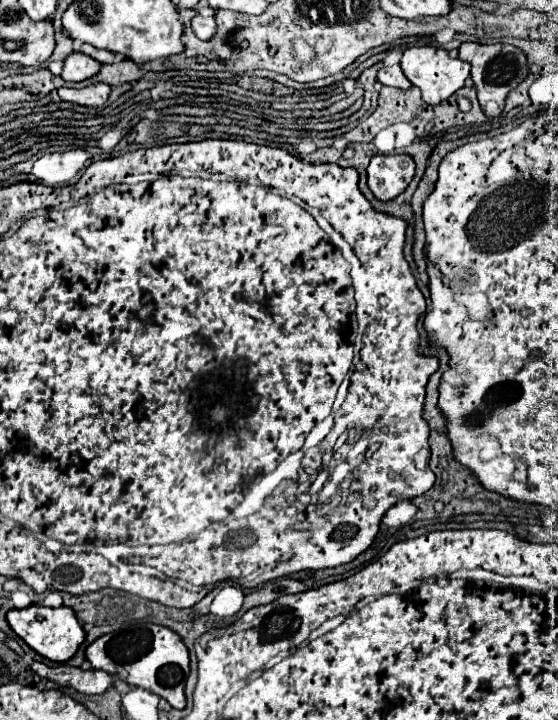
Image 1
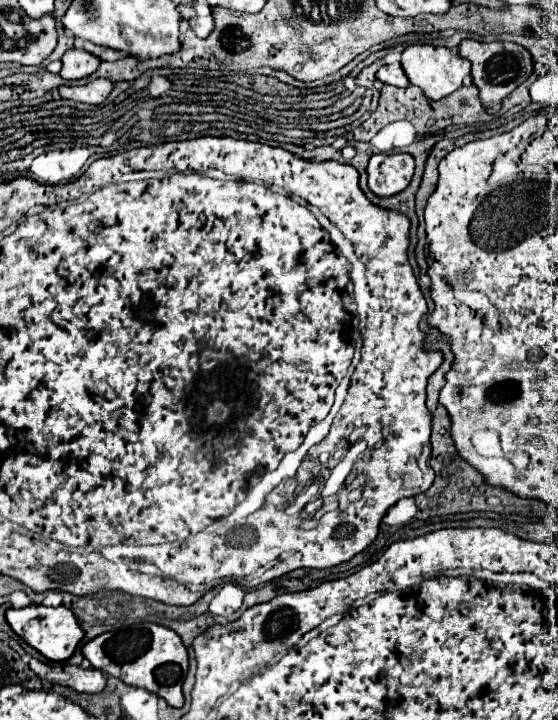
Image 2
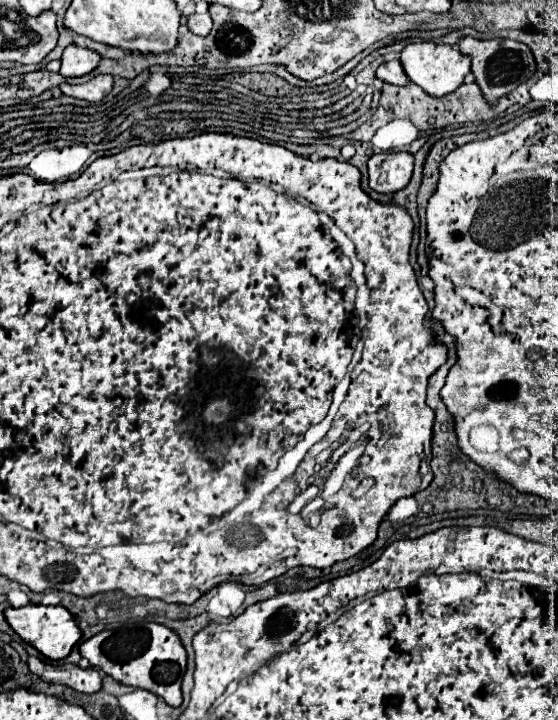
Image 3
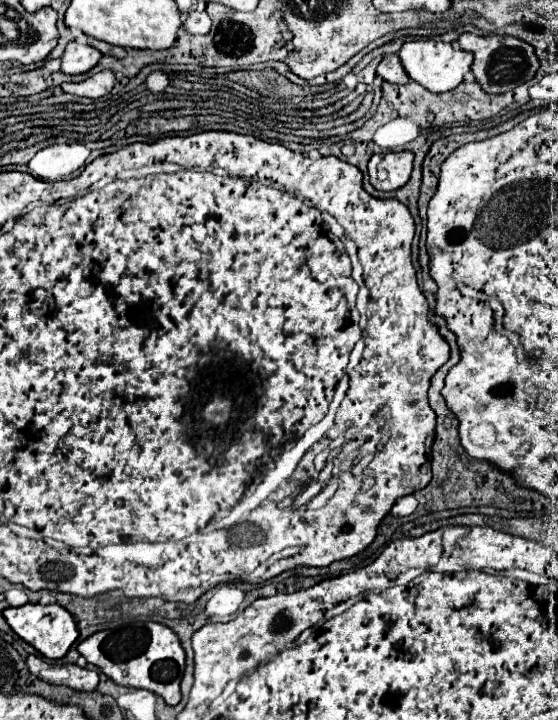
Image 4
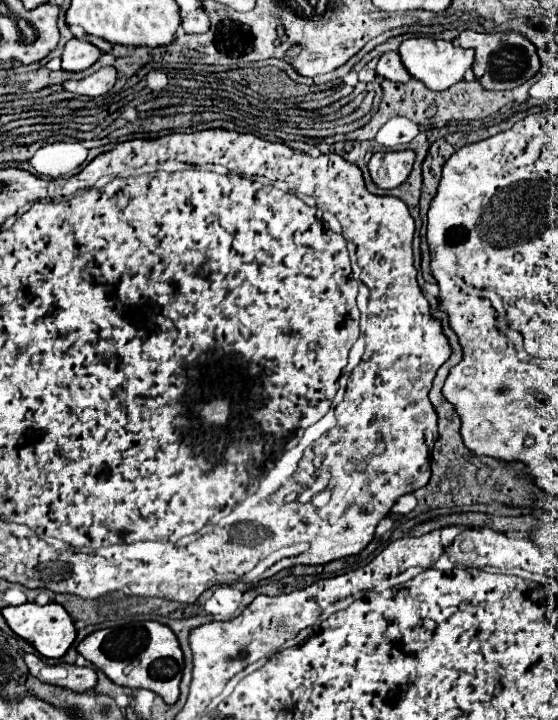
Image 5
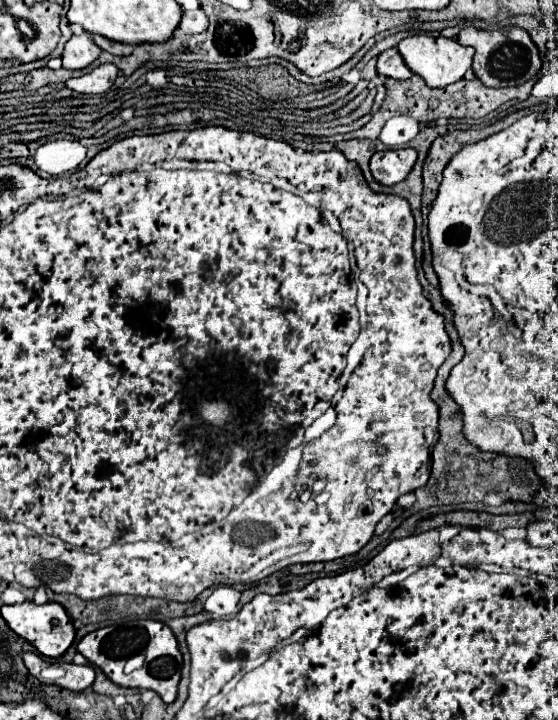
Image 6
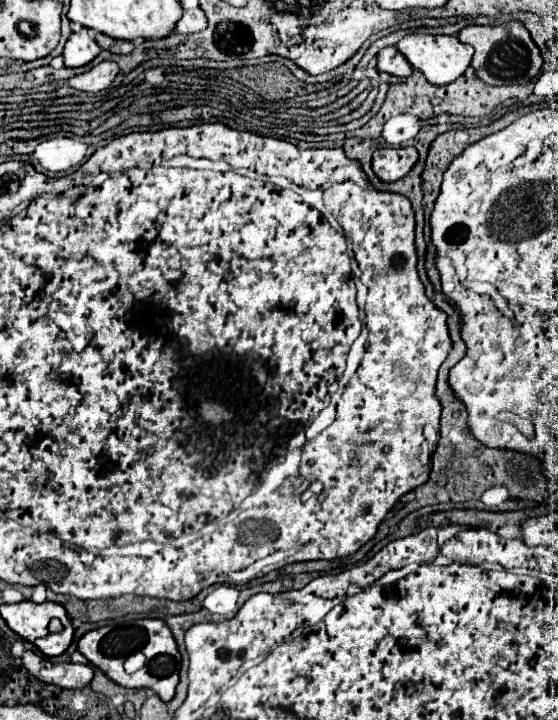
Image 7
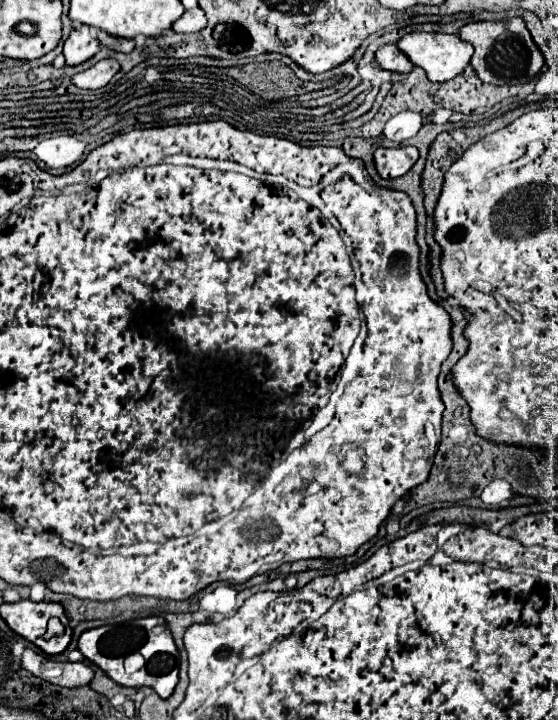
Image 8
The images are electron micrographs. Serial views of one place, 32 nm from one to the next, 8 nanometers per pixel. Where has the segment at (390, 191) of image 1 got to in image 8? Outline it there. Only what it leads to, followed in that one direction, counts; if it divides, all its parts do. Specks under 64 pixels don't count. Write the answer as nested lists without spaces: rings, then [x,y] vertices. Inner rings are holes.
[[[414,146],[400,148],[378,148],[374,152],[374,166],[382,178],[404,176],[418,160],[418,150]]]

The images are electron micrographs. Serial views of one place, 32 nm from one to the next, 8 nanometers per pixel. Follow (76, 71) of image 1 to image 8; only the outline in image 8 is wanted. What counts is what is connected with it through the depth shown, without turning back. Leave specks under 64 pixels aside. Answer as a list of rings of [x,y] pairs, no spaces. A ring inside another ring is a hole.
[[[84,26],[80,30],[72,30],[72,34],[68,36],[64,44],[64,58],[68,66],[78,66],[90,60],[98,50],[100,50],[100,42],[92,38],[88,28]]]

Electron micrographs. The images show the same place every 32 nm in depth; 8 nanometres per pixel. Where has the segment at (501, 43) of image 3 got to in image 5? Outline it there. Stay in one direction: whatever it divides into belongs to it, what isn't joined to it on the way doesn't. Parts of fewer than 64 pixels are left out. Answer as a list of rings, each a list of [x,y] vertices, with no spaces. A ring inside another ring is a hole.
[[[464,30],[464,32],[460,32],[460,36],[458,36],[458,44],[460,44],[462,48],[472,48],[472,50],[476,52],[472,70],[474,70],[476,80],[478,80],[486,90],[510,90],[510,88],[516,88],[516,86],[528,82],[528,80],[540,70],[540,58],[536,56],[534,44],[528,42],[528,40],[526,40],[522,34],[518,34],[518,32],[478,34],[478,32],[472,32],[472,30]]]

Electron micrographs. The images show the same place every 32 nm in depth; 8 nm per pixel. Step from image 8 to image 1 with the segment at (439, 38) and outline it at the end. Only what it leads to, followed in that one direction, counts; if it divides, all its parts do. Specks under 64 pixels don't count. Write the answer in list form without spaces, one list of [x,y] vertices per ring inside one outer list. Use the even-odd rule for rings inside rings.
[[[434,46],[408,48],[402,56],[400,66],[402,66],[406,78],[412,82],[412,86],[420,88],[422,100],[430,106],[436,106],[436,104],[442,104],[444,100],[448,100],[456,90],[460,90],[464,86],[466,78],[470,76],[470,64],[468,62],[452,58],[450,52],[446,52],[442,48],[434,48]]]

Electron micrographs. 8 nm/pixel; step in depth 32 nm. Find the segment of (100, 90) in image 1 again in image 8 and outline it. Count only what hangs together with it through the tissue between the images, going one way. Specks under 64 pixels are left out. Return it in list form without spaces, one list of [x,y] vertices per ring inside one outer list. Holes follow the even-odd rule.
[[[106,58],[94,64],[92,68],[72,76],[72,84],[82,90],[98,90],[98,88],[104,88],[118,70],[120,70],[120,64],[114,58]]]

